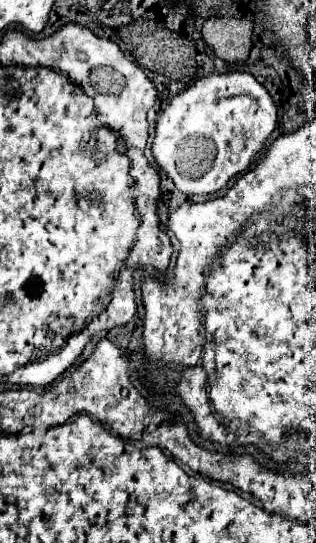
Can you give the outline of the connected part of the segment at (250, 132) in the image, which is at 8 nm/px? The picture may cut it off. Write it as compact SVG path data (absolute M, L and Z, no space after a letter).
M208 73L178 93L156 117L156 137L152 153L160 169L185 194L214 194L226 186L230 177L248 169L262 151L266 139L276 127L276 105L270 93L244 73Z

